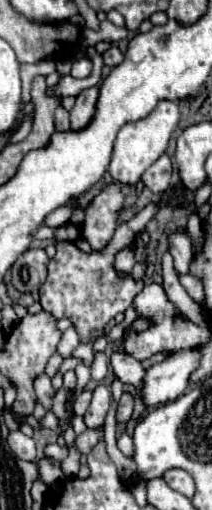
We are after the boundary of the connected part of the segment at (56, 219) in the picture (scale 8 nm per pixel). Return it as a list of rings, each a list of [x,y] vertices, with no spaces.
[[[61,206],[59,210],[53,210],[45,220],[43,220],[43,226],[49,226],[49,228],[57,228],[57,226],[63,226],[67,224],[71,218],[71,208],[67,206]]]

